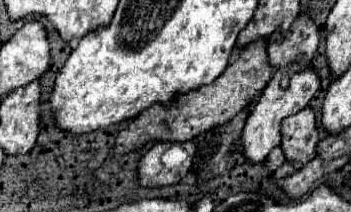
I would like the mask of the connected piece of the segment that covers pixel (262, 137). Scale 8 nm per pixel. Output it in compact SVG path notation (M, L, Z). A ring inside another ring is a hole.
M291 64L291 66L285 66L285 70L277 70L273 74L273 78L269 80L269 84L261 92L259 100L255 102L255 106L251 110L251 116L247 118L243 134L241 134L245 156L251 162L263 162L267 158L267 154L271 152L271 148L275 148L275 146L281 144L281 120L285 116L295 114L301 108L305 108L309 104L309 100L315 96L315 92L319 90L319 86L321 86L321 80L319 80L319 74L313 68L313 64L309 64L305 70L297 70L297 72L295 72L295 66ZM285 74L291 74L287 88L281 86L281 78Z

